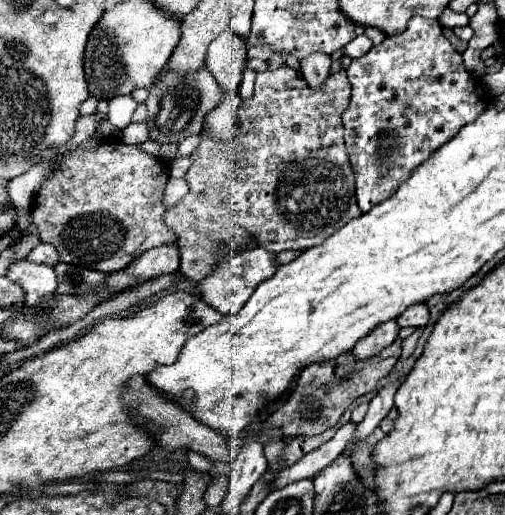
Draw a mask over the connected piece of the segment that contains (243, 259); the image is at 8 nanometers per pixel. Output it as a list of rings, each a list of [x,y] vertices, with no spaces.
[[[256,247],[252,251],[244,251],[244,253],[236,253],[236,255],[228,257],[220,267],[216,267],[206,279],[200,281],[198,289],[200,289],[202,299],[206,299],[208,305],[216,307],[224,315],[234,315],[244,307],[244,303],[250,299],[254,289],[262,281],[270,279],[278,267],[280,267],[280,263],[276,261],[276,253],[270,253],[270,251],[264,251],[262,247]]]

